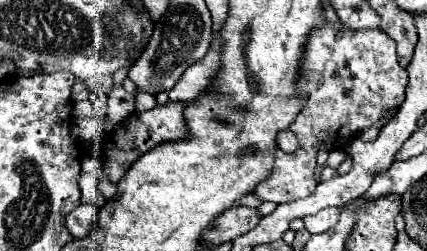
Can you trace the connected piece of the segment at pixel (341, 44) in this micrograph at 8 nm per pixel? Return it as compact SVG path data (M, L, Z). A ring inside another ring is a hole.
M323 20L321 26L315 26L315 30L309 34L307 46L299 64L297 94L307 96L307 102L303 106L303 112L299 112L295 122L291 124L291 130L299 140L297 152L287 154L287 152L275 150L271 184L257 184L253 194L263 202L273 202L273 204L285 204L285 202L293 202L309 196L317 184L315 182L317 152L339 150L339 146L349 144L363 128L381 120L391 108L399 108L401 102L405 100L405 88L407 88L407 70L399 66L397 54L395 54L395 42L385 32L377 28L351 30L351 28L345 28L341 22L331 24L329 20Z

